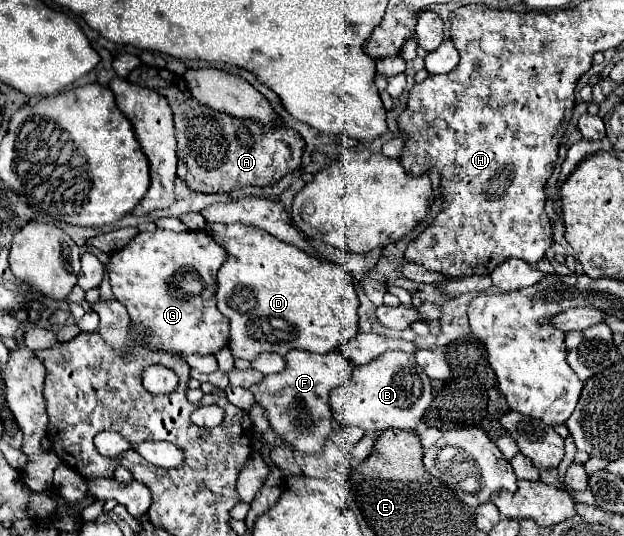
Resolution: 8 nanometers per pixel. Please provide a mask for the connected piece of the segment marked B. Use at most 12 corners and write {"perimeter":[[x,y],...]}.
{"perimeter":[[382,354],[332,392],[334,418],[416,432],[432,386],[414,356]]}

